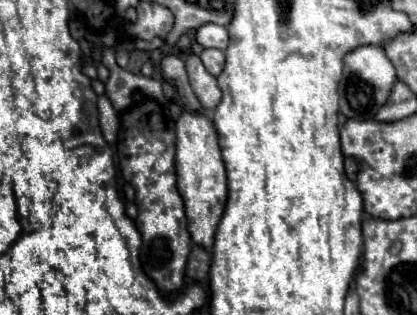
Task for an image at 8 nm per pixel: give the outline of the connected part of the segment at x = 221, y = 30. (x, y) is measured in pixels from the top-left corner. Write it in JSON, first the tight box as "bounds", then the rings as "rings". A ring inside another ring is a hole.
{"bounds":[196,24,230,50],"rings":[[[204,24],[200,30],[196,30],[196,42],[202,44],[204,48],[218,48],[226,50],[230,42],[230,34],[224,26],[216,24]]]}

